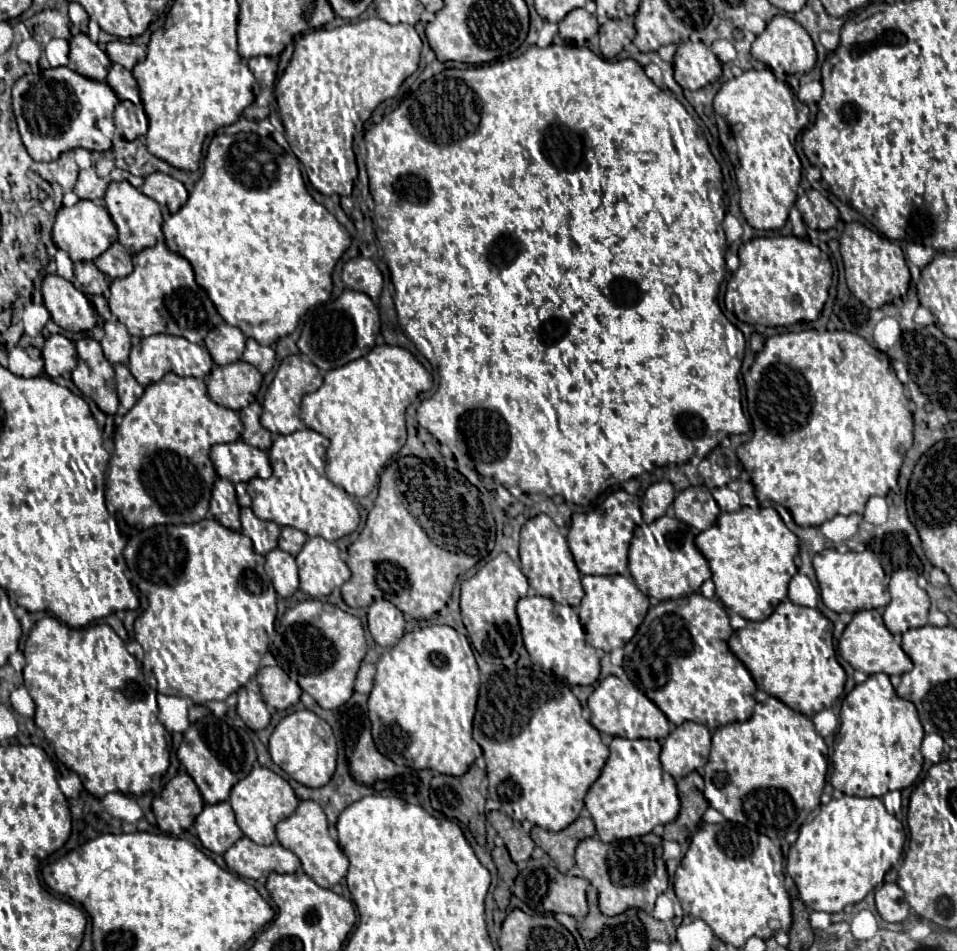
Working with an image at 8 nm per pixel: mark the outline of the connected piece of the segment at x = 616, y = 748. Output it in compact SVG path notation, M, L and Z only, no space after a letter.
M614 737L610 743L610 757L602 767L600 777L588 789L584 803L592 815L598 837L604 843L614 839L630 839L653 833L657 826L672 823L680 811L678 789L670 773L660 765L660 743L650 739L630 741Z

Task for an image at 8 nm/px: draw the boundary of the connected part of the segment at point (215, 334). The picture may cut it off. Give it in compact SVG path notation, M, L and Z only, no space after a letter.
M220 323L216 325L216 329L208 331L208 337L204 339L204 343L218 365L228 365L242 359L246 337L238 327Z

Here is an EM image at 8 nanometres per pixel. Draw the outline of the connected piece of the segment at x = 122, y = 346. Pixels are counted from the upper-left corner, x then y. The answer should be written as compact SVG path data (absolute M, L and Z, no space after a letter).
M108 319L104 323L104 339L100 341L102 343L102 349L104 349L104 355L110 363L128 363L128 353L130 353L130 347L132 347L132 337L128 333L128 329L116 319Z

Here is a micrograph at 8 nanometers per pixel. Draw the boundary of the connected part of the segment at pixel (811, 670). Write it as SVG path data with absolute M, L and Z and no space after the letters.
M784 599L768 619L750 621L744 629L734 631L728 647L752 673L758 689L812 717L822 709L830 709L844 691L846 673L836 659L832 631L832 621L818 609L792 605Z

